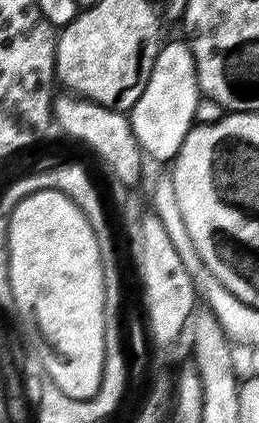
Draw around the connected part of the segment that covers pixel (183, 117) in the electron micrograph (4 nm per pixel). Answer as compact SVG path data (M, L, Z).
M167 39L156 54L152 74L144 86L144 94L135 102L128 113L130 128L138 140L138 146L147 157L154 160L173 161L178 155L184 138L196 123L198 112L198 75L192 58L192 50L185 39Z

